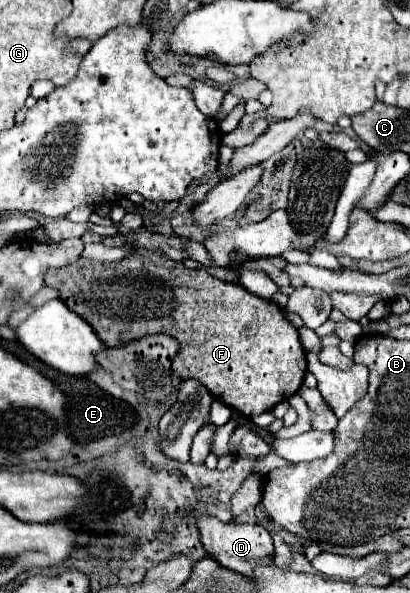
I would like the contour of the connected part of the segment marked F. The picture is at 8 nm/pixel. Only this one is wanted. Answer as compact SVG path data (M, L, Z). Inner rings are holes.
M135 248L135 254L119 262L75 262L67 268L59 268L47 274L47 286L61 292L63 302L85 318L97 336L109 346L141 340L141 334L169 334L179 342L179 352L171 362L171 370L179 378L195 378L203 382L209 392L235 408L243 416L257 416L273 410L279 402L291 398L303 384L307 372L305 350L299 340L299 332L283 316L283 310L271 300L259 298L245 290L241 284L223 282L209 274L205 268L187 268L167 260L161 252L145 252Z

